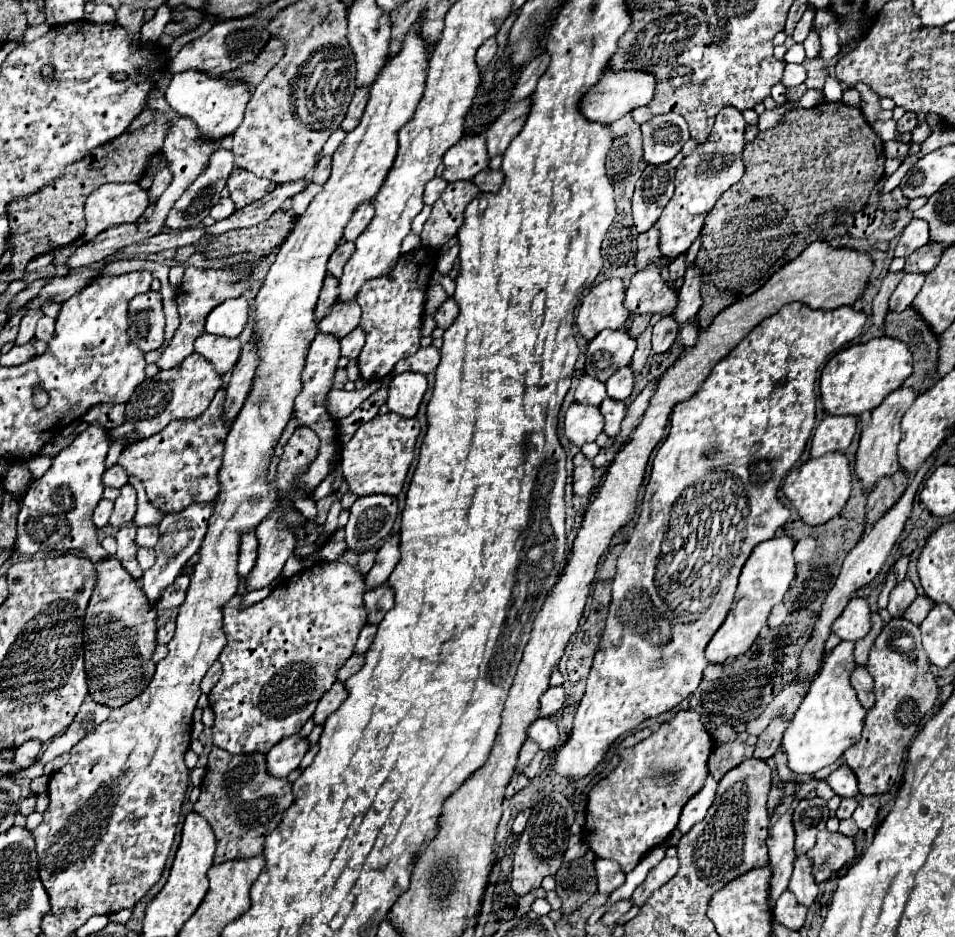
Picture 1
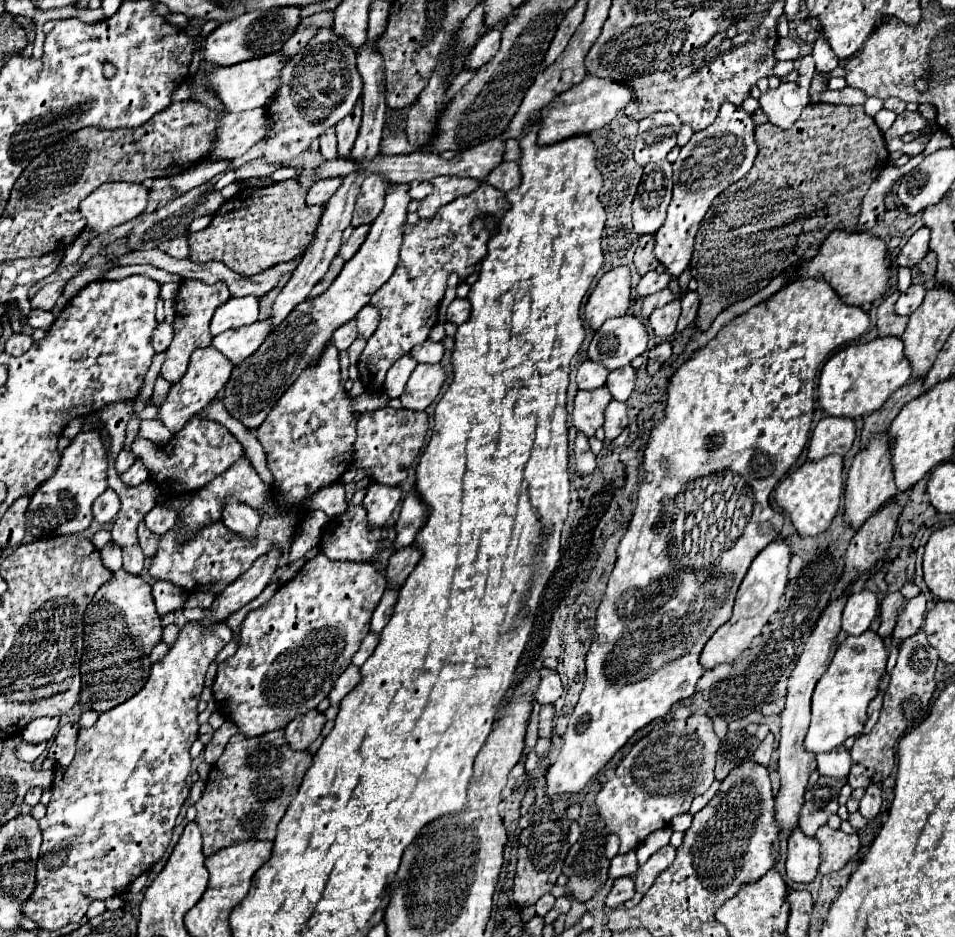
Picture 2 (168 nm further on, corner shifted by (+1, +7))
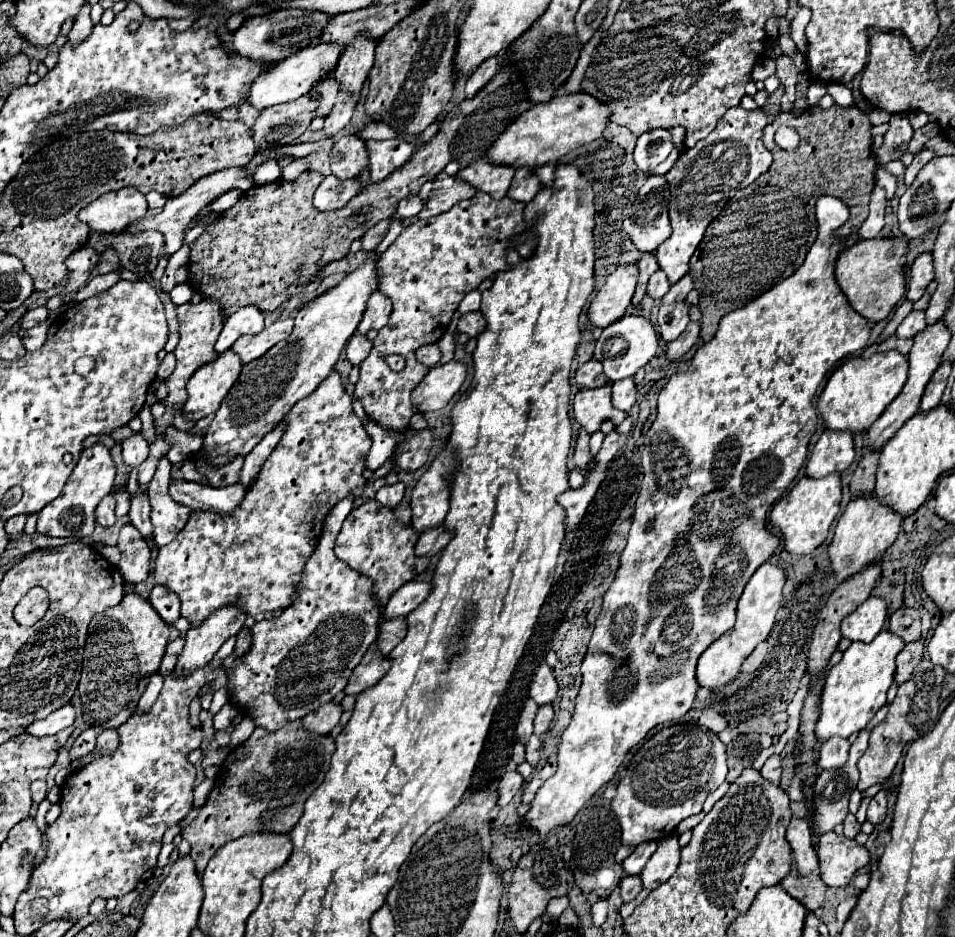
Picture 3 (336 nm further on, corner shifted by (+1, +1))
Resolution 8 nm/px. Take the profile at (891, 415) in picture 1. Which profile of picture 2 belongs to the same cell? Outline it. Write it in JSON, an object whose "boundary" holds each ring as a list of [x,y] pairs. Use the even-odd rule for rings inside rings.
{"boundary":[[[888,435],[876,437],[868,449],[860,451],[848,471],[846,479],[846,493],[844,493],[844,521],[850,525],[852,531],[858,531],[870,515],[878,513],[886,503],[890,503],[896,497],[898,489],[894,485],[894,473],[890,465],[890,447],[888,447]]]}

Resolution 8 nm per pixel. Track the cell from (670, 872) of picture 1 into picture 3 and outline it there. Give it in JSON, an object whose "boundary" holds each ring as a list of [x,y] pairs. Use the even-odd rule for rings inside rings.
{"boundary":[[[666,837],[658,843],[656,853],[650,857],[650,861],[646,863],[646,867],[640,873],[642,879],[642,887],[646,891],[656,889],[658,885],[662,885],[664,881],[668,881],[676,867],[680,863],[680,845],[678,845],[678,837]]]}

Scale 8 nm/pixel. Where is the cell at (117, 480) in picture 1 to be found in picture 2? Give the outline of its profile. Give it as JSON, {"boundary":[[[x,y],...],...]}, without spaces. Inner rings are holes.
{"boundary":[[[122,449],[120,455],[118,455],[118,459],[116,459],[116,471],[118,471],[118,473],[124,473],[134,461],[136,461],[134,453],[132,453],[130,449]]]}

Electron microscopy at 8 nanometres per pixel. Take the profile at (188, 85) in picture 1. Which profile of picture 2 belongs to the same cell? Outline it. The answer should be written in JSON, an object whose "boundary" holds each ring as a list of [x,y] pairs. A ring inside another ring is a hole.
{"boundary":[[[272,53],[272,55],[260,57],[260,59],[244,61],[242,65],[218,67],[214,71],[208,71],[206,79],[212,85],[212,89],[218,93],[226,111],[240,113],[240,111],[248,111],[248,109],[256,109],[256,107],[266,105],[266,101],[276,93],[276,89],[280,85],[280,69],[282,69],[282,65],[286,65],[286,61],[290,61],[290,57],[282,57],[280,53]]]}

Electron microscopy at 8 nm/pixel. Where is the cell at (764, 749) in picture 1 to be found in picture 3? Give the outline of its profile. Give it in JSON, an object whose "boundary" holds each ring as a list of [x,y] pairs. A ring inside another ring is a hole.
{"boundary":[[[770,755],[768,759],[766,759],[766,763],[764,763],[764,767],[760,769],[760,773],[762,773],[762,777],[764,779],[768,779],[768,781],[772,781],[772,783],[780,783],[780,773],[782,773],[782,767],[780,767],[780,757],[778,755]]]}

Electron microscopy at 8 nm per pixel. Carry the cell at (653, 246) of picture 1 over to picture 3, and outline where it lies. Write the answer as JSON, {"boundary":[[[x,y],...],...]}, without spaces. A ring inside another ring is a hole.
{"boundary":[[[644,253],[642,259],[638,261],[638,269],[640,269],[640,277],[638,277],[638,285],[636,285],[636,293],[634,293],[632,305],[640,303],[640,299],[646,295],[646,283],[650,279],[650,275],[660,269],[658,261],[656,261],[656,255],[654,253]]]}

